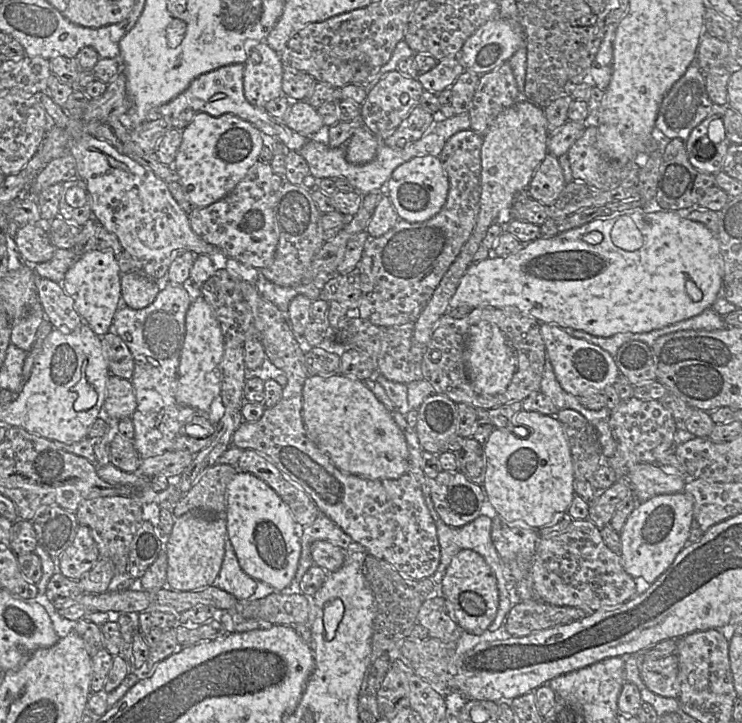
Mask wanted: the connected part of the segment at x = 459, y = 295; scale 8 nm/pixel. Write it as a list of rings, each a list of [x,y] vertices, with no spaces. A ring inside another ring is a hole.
[[[635,208],[620,211],[613,218],[593,220],[551,238],[537,238],[508,256],[491,255],[480,262],[471,263],[449,300],[449,308],[461,304],[472,308],[517,307],[540,323],[582,330],[597,337],[647,333],[697,316],[711,308],[720,295],[723,274],[724,261],[718,238],[704,224],[683,218],[675,211],[647,213],[642,208]],[[624,215],[634,221],[643,236],[643,245],[634,251],[618,248],[611,240],[614,224]],[[593,231],[603,235],[599,244],[592,245],[584,241],[584,236]]]

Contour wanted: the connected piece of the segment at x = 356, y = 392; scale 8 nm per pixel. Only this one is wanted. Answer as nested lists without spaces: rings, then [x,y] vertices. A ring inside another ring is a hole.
[[[339,372],[308,377],[302,390],[302,418],[309,439],[342,472],[366,479],[399,479],[407,473],[405,437],[363,381]]]

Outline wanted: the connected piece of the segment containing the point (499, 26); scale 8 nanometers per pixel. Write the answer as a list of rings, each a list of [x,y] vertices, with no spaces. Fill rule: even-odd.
[[[494,17],[465,41],[457,57],[465,71],[482,75],[508,62],[522,45],[525,41],[519,22]]]

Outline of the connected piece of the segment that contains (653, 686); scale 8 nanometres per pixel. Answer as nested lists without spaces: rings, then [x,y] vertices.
[[[671,654],[661,659],[644,659],[640,663],[640,676],[653,693],[677,699],[679,695],[678,657]]]

